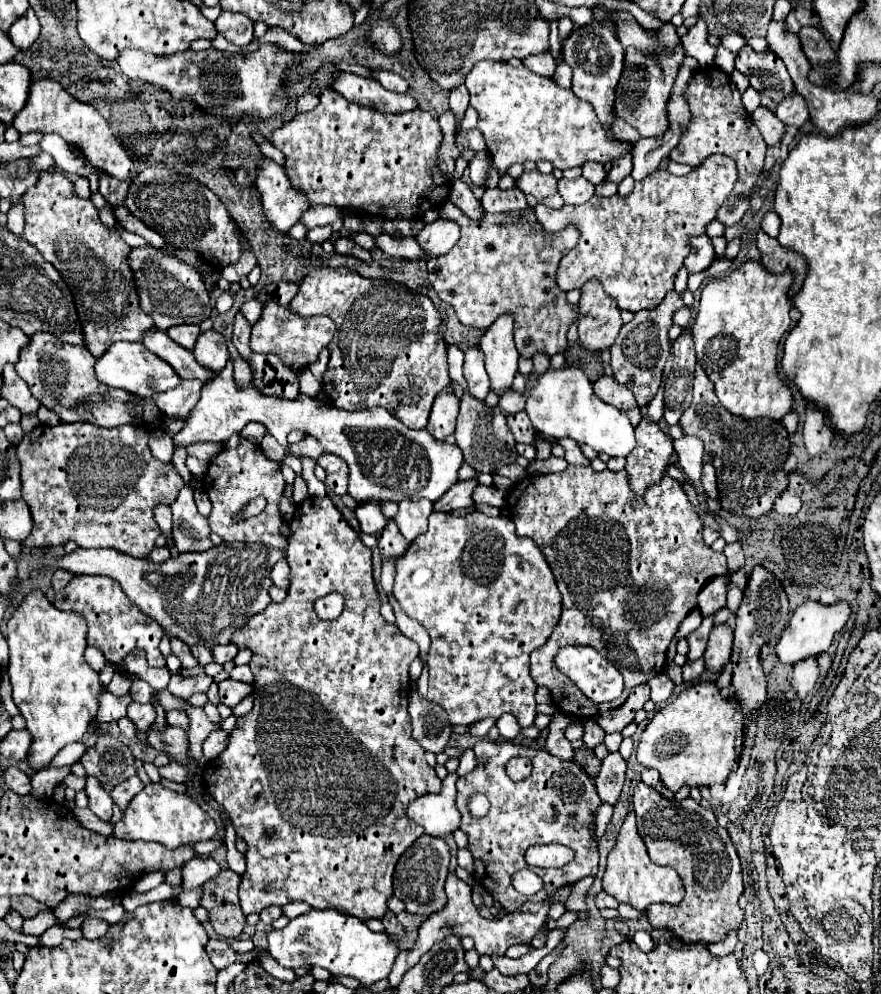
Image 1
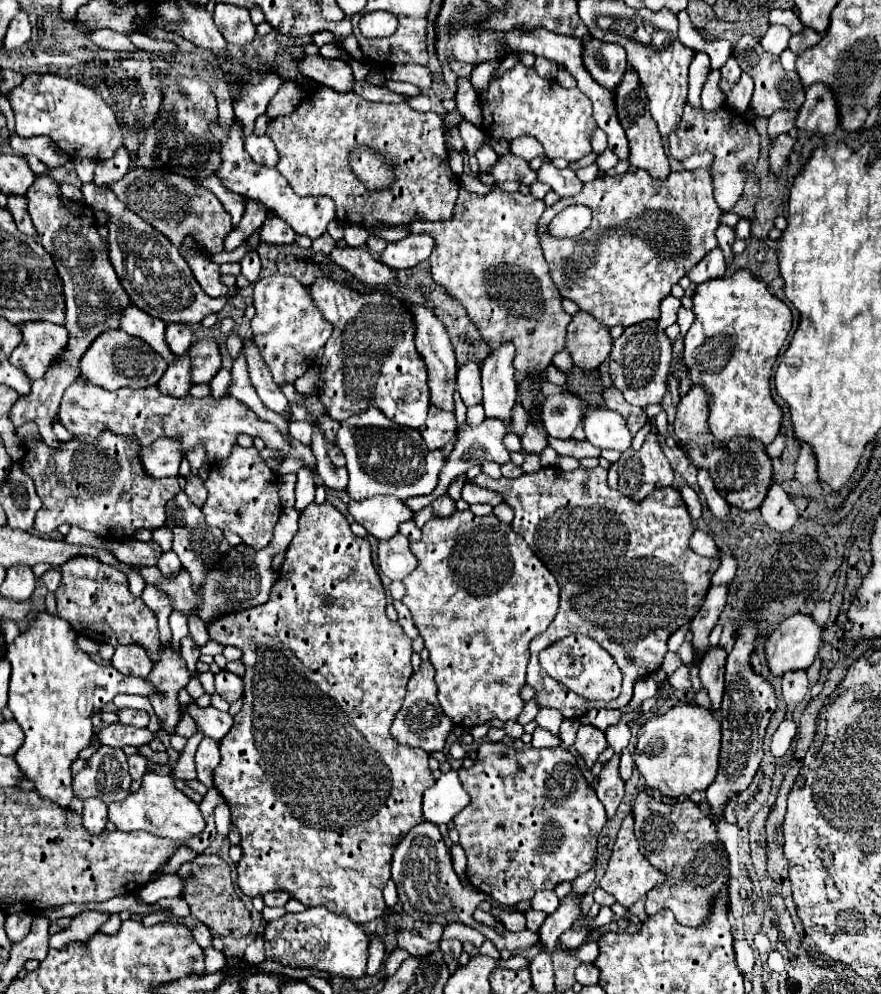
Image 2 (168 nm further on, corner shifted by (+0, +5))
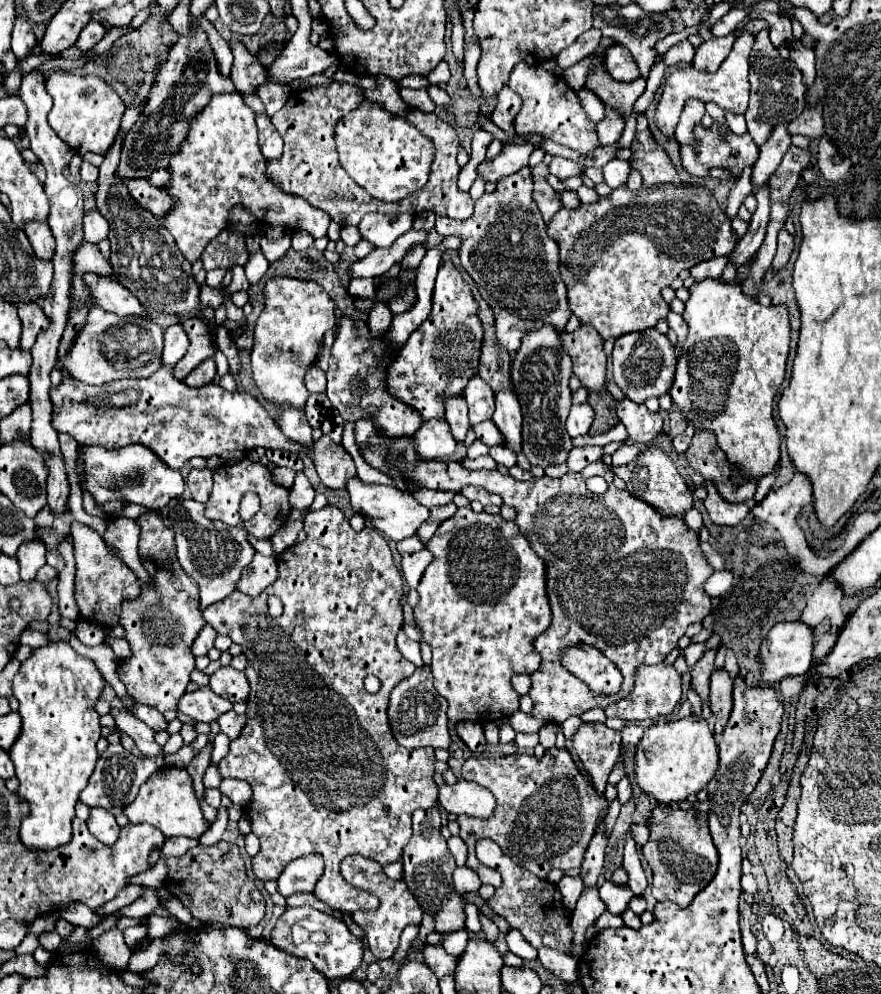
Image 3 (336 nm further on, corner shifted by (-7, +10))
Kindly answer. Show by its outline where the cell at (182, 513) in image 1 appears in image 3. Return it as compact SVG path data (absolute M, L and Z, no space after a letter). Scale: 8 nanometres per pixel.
M173 498L163 510L163 522L167 528L175 532L177 542L177 558L183 570L197 582L199 586L199 610L203 612L213 602L227 598L235 590L235 582L239 580L241 570L251 562L255 550L247 542L247 532L243 528L227 526L227 532L217 532L211 526L211 520L203 514L203 504L191 498Z

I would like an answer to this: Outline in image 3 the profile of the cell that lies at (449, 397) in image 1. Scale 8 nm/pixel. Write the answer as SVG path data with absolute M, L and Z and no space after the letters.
M443 418L423 422L423 426L415 432L413 438L415 438L415 450L419 450L419 454L423 454L423 458L427 460L445 458L453 454L457 446L457 440L451 434L451 426Z

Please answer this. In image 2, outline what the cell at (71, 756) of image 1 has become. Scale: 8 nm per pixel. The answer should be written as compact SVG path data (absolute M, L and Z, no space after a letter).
M122 723L116 725L106 725L100 729L100 745L108 747L124 747L124 745L146 745L156 737L156 733L148 729L138 729L138 727L128 727Z

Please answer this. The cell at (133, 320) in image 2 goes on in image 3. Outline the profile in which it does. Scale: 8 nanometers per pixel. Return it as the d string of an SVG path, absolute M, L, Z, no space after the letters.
M85 274L85 282L93 294L93 300L99 308L119 314L123 318L135 316L135 318L149 318L141 302L117 280L111 278L99 278L95 274Z

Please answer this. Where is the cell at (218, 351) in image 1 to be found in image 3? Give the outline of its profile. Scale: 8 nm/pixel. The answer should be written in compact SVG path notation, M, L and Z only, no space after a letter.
M207 358L185 378L185 382L187 382L187 386L205 386L215 380L215 374L217 374L215 362L213 362L213 358Z

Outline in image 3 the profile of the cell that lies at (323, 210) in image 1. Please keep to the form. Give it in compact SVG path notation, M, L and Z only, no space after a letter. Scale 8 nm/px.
M235 92L217 94L215 98L211 98L211 102L193 118L189 136L183 142L181 150L171 158L171 166L169 166L171 182L167 184L167 192L173 198L177 198L177 206L175 210L171 210L171 214L167 214L167 218L163 220L163 226L171 232L171 236L175 238L179 250L183 252L187 260L195 262L197 258L201 258L205 246L213 242L217 234L225 228L229 208L235 204L247 206L247 210L251 210L251 214L255 214L257 220L265 220L273 226L281 224L293 230L307 230L313 238L323 238L327 234L331 216L311 206L305 198L285 192L281 186L271 182L265 170L267 170L267 160L259 150L258 130L253 110L243 102L241 94L235 94Z

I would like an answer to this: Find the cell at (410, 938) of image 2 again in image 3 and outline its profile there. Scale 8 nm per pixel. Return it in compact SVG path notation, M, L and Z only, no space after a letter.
M425 944L423 958L425 958L425 964L435 972L437 978L443 978L445 974L453 974L455 972L457 958L447 954L441 944Z

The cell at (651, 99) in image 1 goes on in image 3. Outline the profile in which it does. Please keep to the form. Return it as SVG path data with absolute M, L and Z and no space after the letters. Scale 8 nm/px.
M637 114L637 134L631 144L631 152L633 158L629 160L629 164L641 170L645 186L657 186L663 182L671 182L671 184L681 182L675 164L653 138L645 114Z

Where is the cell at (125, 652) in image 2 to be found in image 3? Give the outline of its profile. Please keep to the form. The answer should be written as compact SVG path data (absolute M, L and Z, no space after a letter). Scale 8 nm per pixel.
M105 638L105 642L113 648L113 652L117 654L117 658L119 660L127 660L127 658L131 658L131 646L129 646L129 642L125 640L125 638Z

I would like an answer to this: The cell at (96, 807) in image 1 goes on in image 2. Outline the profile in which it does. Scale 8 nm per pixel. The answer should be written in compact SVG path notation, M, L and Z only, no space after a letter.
M100 799L84 801L84 811L82 811L84 829L88 829L92 835L98 835L106 829L106 823L108 823L108 807Z

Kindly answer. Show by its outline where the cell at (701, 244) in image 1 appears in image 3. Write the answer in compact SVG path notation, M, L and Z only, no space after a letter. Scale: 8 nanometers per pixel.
M717 256L717 258L711 258L711 260L705 260L697 266L691 268L691 276L699 282L699 280L705 280L705 278L721 278L725 266L727 266L729 258L727 256Z

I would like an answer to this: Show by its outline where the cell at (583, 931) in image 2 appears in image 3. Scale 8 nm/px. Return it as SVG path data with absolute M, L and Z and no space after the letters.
M597 888L583 890L583 894L581 894L579 902L577 902L577 908L575 908L573 916L571 916L571 928L575 932L575 936L573 936L574 947L571 955L575 959L579 959L583 955L583 944L585 943L587 928L593 926L593 922L603 912L605 912L605 902L599 898Z

